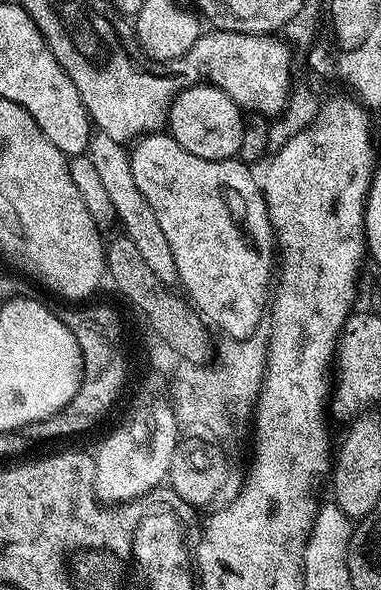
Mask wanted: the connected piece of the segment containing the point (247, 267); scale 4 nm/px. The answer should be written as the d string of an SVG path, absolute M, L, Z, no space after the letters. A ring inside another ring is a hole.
M158 132L155 134L147 134L136 139L135 145L132 147L129 163L131 164L131 172L135 176L135 184L139 188L139 192L143 192L143 196L147 196L147 204L151 204L151 208L155 212L155 220L159 220L159 228L163 228L163 236L167 236L167 244L171 244L171 252L175 256L175 264L180 285L185 285L188 299L196 306L202 319L208 320L216 329L221 329L230 339L251 337L253 333L262 329L261 317L265 314L265 301L270 301L269 294L269 273L273 270L273 246L275 248L275 231L273 225L269 222L269 209L265 207L265 196L261 192L260 181L255 177L248 165L240 160L226 160L216 162L215 160L203 160L199 156L195 156L191 152L187 152L187 148L179 145L172 134L168 132Z

